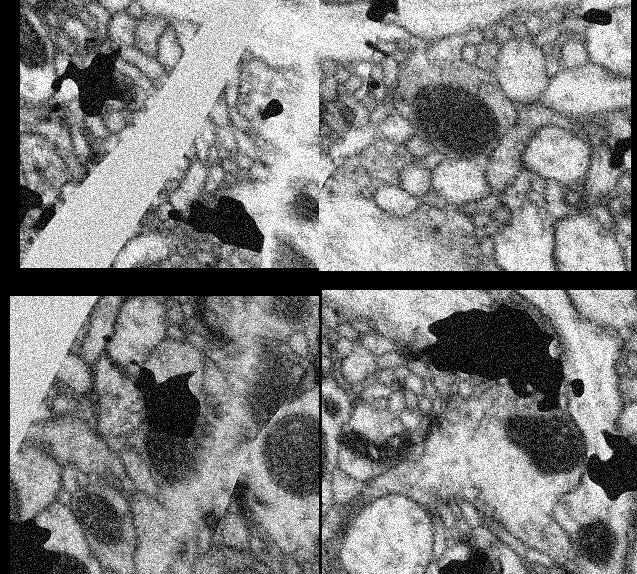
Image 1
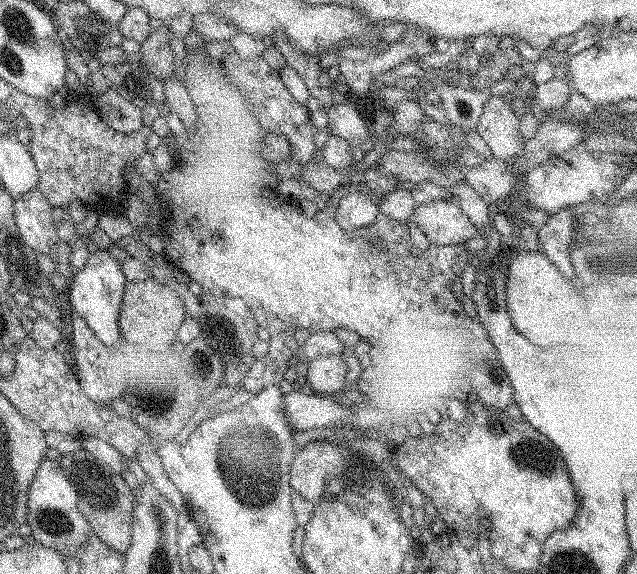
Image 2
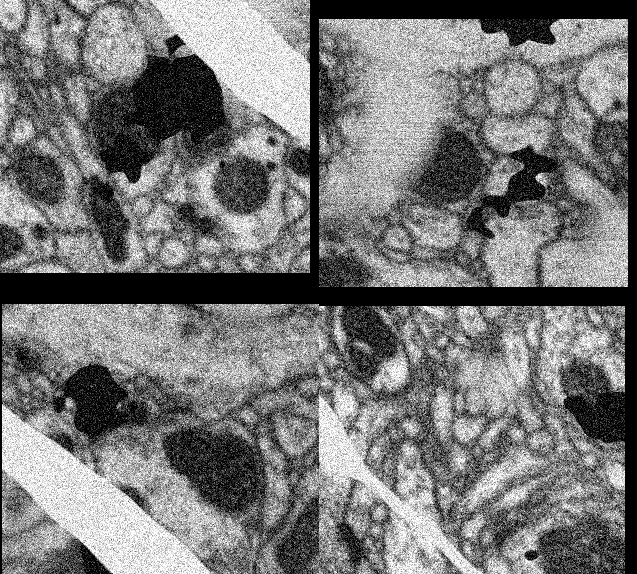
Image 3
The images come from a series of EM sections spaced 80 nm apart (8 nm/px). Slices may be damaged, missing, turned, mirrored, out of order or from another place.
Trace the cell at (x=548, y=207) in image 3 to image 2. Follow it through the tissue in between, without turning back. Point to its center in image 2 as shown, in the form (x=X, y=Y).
(x=581, y=566)

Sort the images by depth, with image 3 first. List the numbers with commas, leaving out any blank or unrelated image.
3, 1, 2

